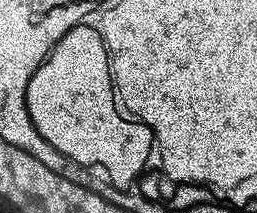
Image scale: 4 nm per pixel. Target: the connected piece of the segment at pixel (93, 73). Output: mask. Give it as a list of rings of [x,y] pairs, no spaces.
[[[82,24],[71,28],[55,44],[55,48],[41,61],[31,80],[27,84],[27,108],[31,112],[31,120],[35,128],[39,128],[39,136],[47,140],[63,156],[80,166],[105,169],[104,175],[113,186],[128,190],[133,181],[145,170],[149,157],[154,157],[155,143],[151,128],[142,122],[130,120],[119,111],[113,86],[112,74],[109,71],[107,48],[101,39],[100,29],[96,25]]]

